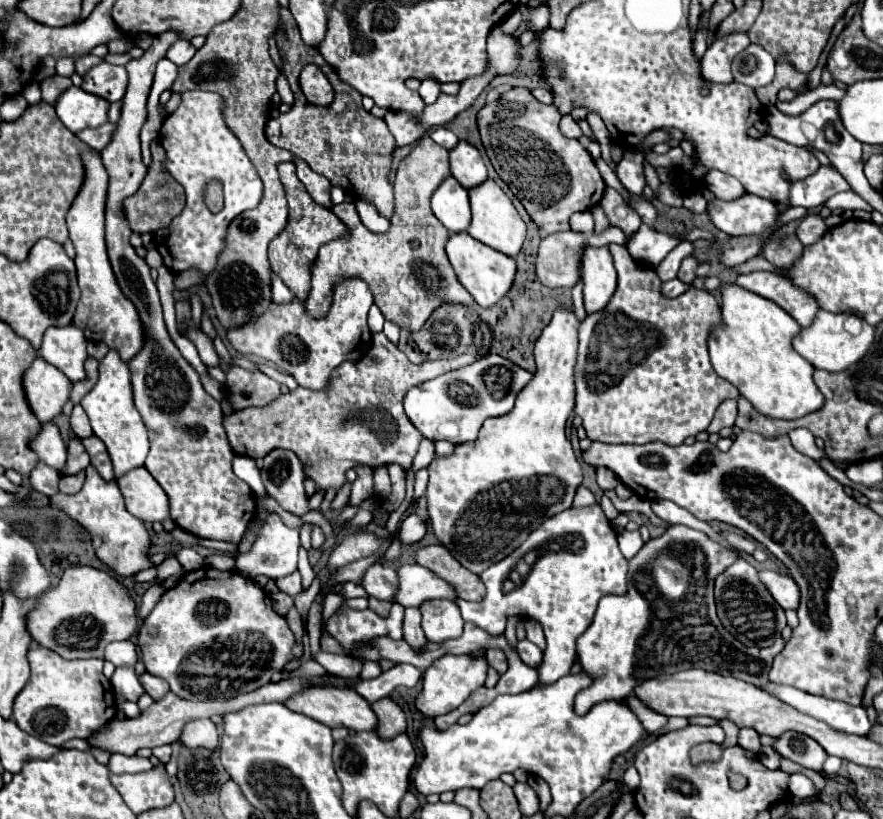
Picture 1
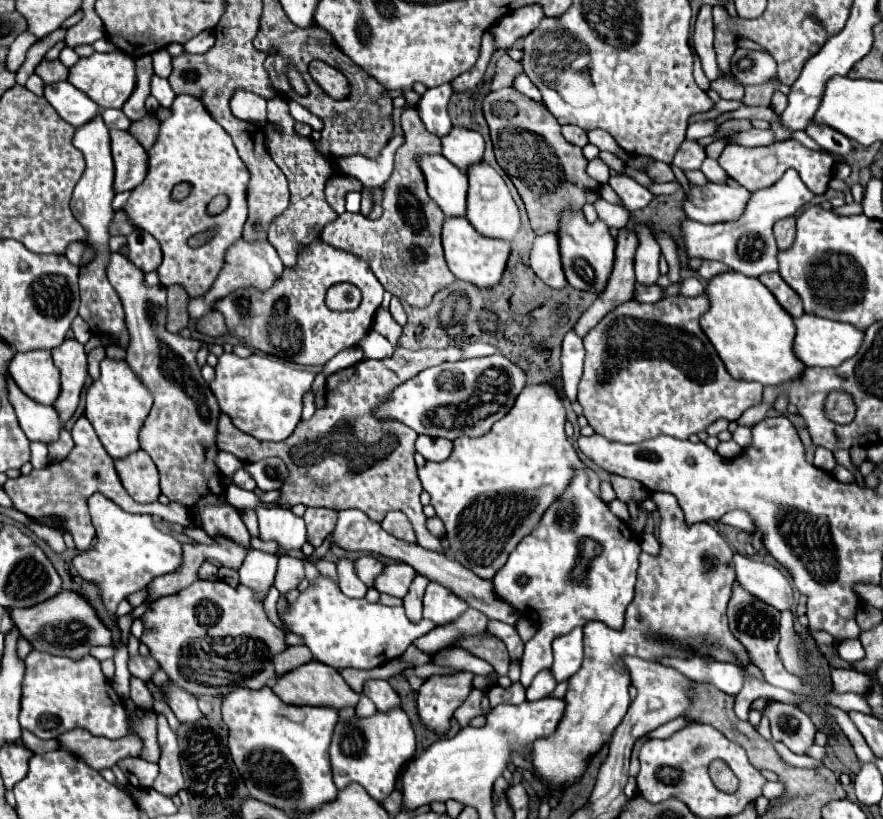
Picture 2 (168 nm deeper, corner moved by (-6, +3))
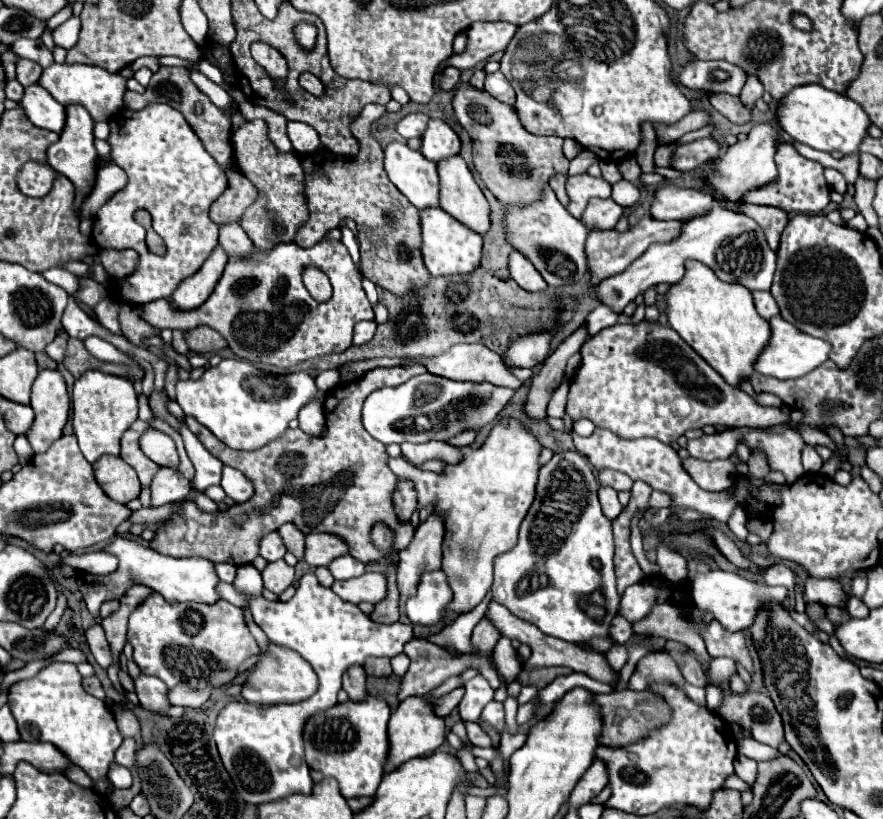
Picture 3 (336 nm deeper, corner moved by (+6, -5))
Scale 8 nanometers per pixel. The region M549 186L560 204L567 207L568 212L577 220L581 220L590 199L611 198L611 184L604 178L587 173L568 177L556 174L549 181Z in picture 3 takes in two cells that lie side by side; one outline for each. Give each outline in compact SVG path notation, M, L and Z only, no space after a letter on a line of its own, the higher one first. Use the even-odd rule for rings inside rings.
M587 173L568 176L565 187L569 197L567 210L577 220L581 220L590 199L611 198L611 184L604 178Z
M558 174L552 176L552 179L549 181L550 188L552 188L552 191L554 191L554 193L558 197L560 204L562 204L562 206L564 207L567 207L569 203L569 197L568 194L566 193L565 187L566 182L567 177Z

